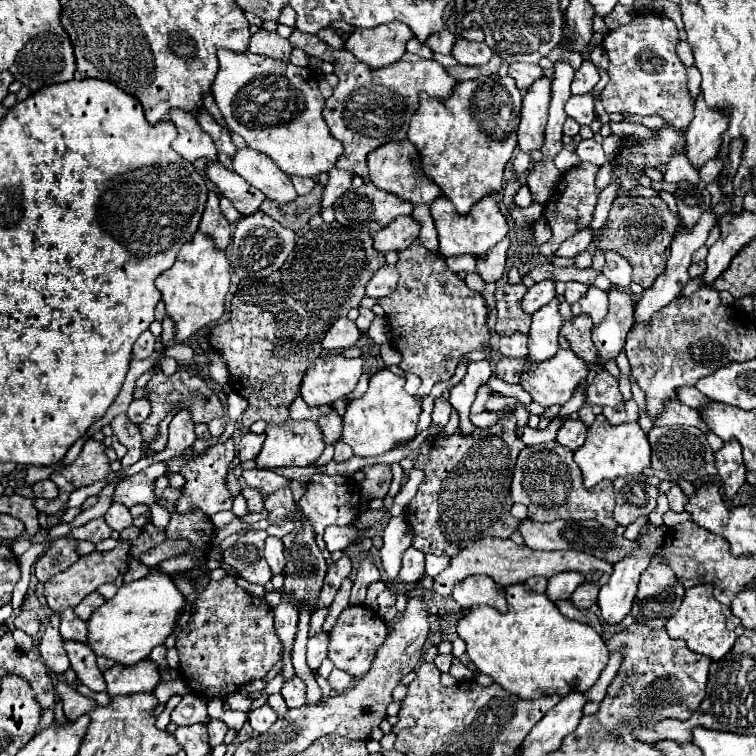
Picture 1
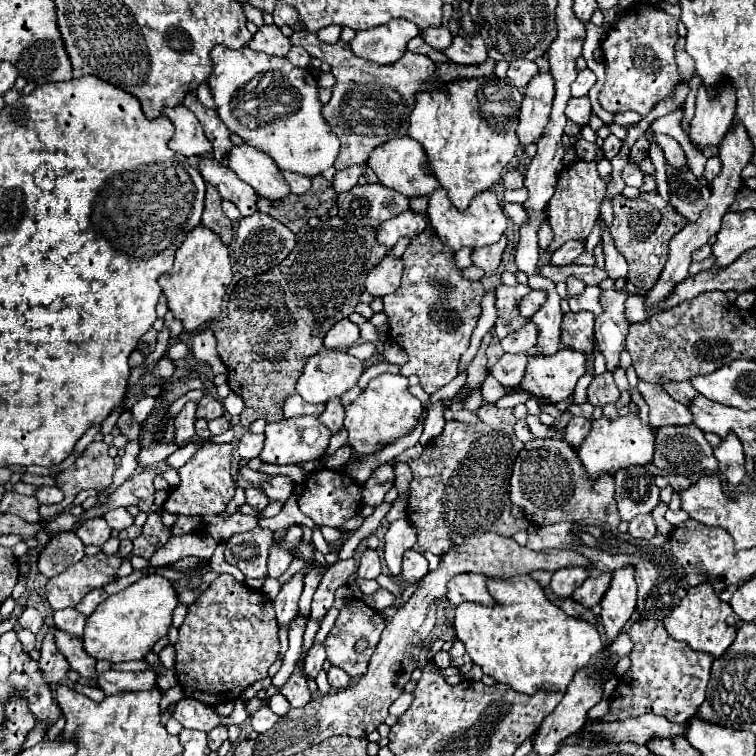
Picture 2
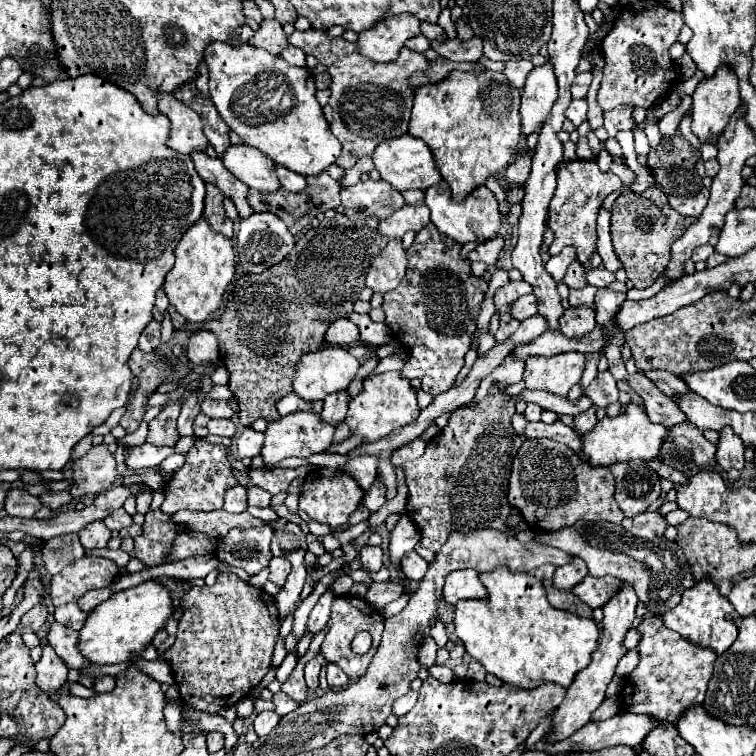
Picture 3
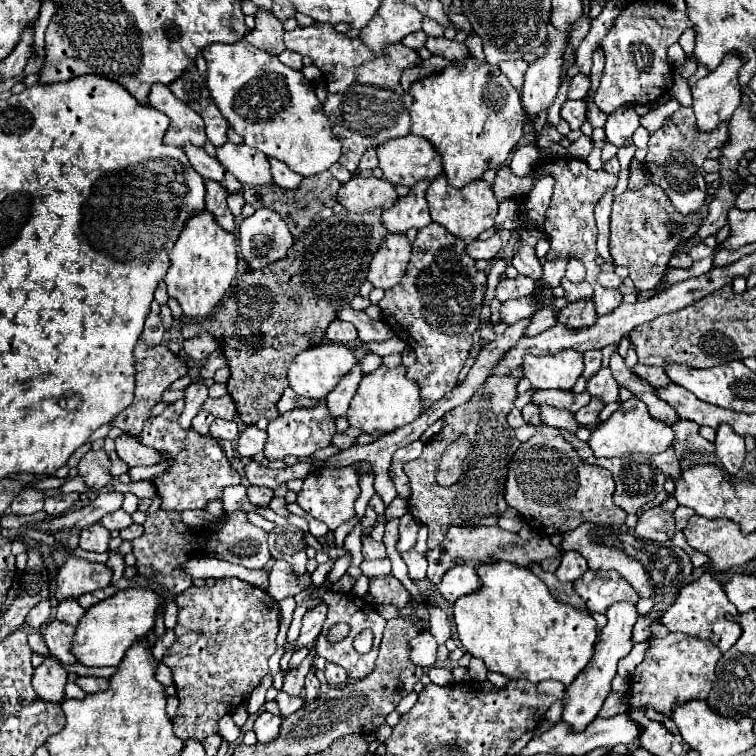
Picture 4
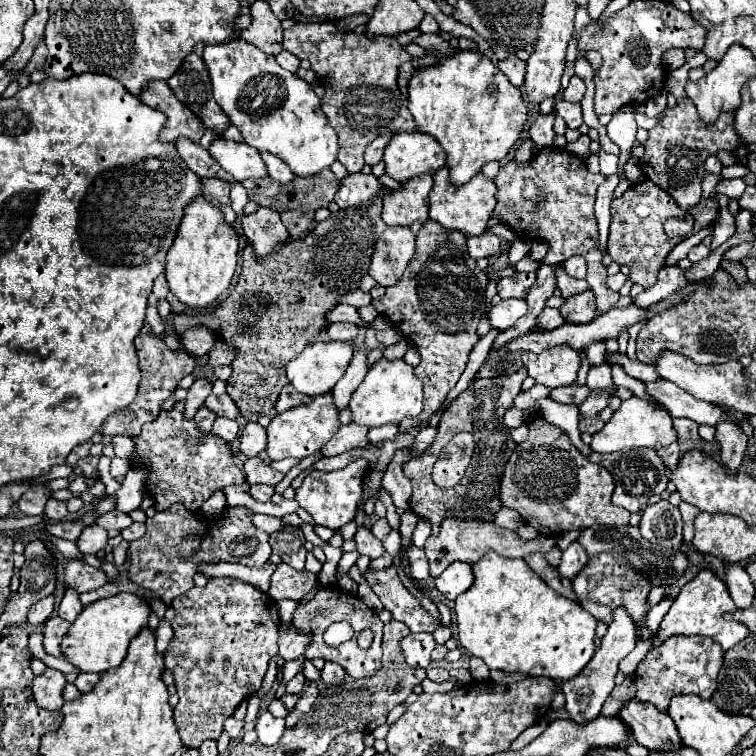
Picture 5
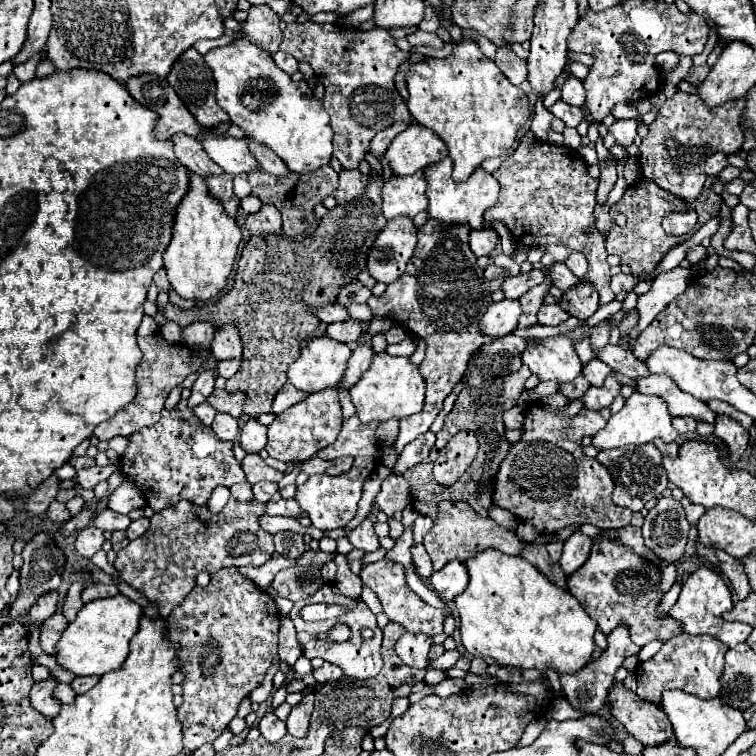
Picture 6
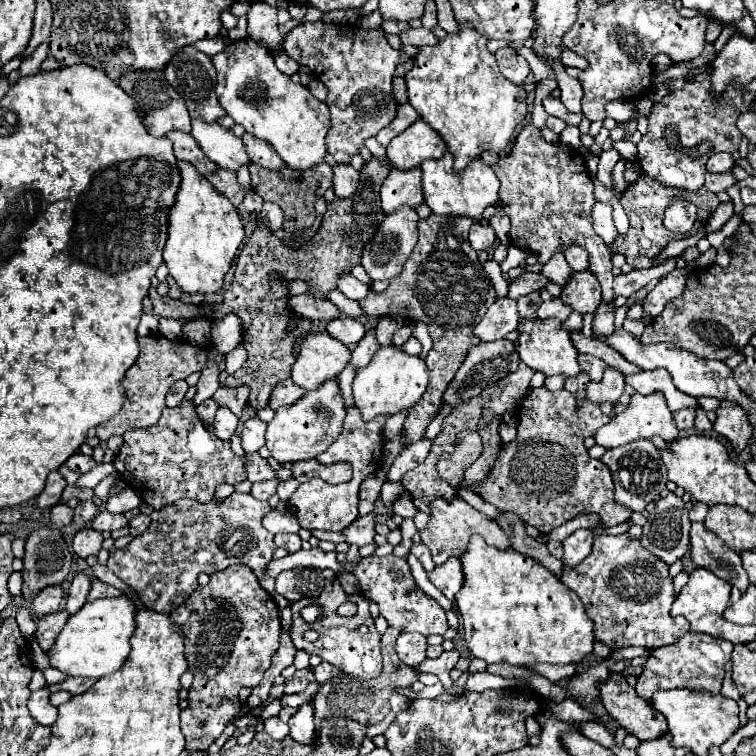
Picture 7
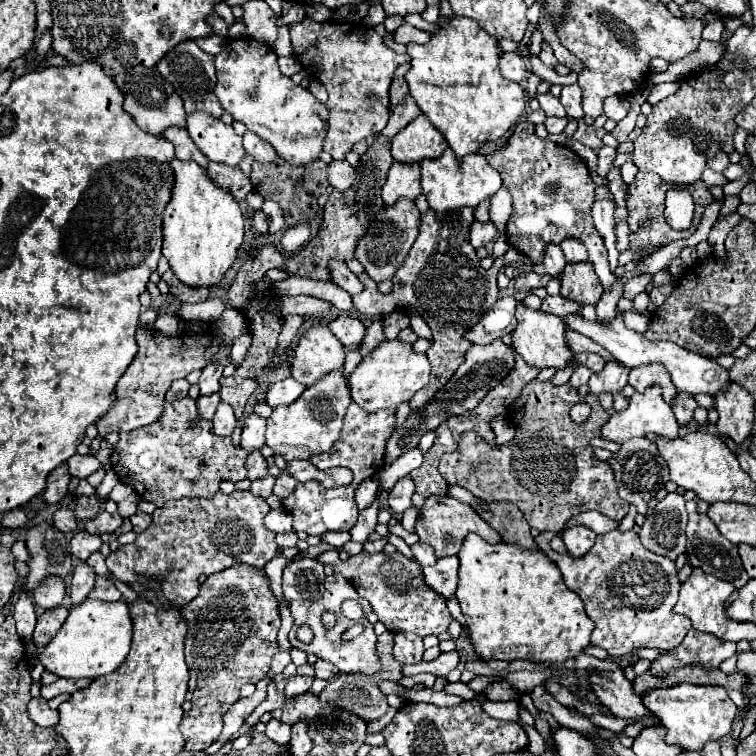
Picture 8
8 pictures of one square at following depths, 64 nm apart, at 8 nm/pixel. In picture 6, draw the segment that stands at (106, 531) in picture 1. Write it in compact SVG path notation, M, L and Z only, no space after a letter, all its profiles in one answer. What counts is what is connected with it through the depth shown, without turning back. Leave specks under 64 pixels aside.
M86 526L76 536L76 550L84 558L92 558L104 544L104 532L100 532L94 526Z

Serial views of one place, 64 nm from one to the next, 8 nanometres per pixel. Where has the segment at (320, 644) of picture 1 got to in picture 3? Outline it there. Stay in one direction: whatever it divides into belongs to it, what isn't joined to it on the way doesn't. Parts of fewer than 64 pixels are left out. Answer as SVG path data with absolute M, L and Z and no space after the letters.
M316 656L312 658L308 664L306 664L306 684L310 690L316 690L320 684L318 684L318 674L320 674L320 668L324 664L324 658L322 656Z

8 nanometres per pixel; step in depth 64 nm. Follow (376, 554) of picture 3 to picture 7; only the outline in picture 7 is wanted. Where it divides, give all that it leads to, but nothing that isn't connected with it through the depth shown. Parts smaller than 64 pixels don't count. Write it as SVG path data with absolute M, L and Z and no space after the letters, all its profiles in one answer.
M366 514L366 516L356 518L356 524L350 524L344 530L346 542L348 544L358 544L358 546L366 546L366 544L374 542L374 536L376 536L374 526L376 526L374 514Z

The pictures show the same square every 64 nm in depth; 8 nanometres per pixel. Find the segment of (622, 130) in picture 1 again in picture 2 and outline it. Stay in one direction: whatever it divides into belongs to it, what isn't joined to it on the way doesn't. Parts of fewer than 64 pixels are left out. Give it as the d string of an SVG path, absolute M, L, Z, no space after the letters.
M656 134L656 140L658 140L660 148L664 150L664 156L666 156L668 164L678 164L678 162L686 164L686 154L684 154L682 146L674 138L670 138L666 134Z

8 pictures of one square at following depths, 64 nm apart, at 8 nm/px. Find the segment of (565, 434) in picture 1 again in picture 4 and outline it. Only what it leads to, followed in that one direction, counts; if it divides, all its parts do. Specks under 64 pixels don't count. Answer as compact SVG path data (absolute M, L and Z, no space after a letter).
M592 398L590 404L586 404L584 408L580 408L576 412L576 420L580 422L580 426L586 426L586 424L592 424L598 420L598 414L600 410L604 408L604 402L600 398Z

